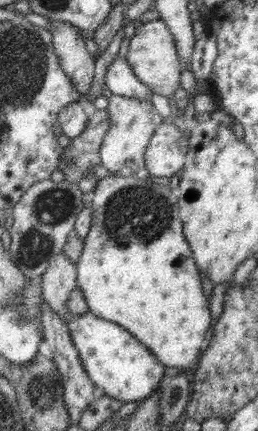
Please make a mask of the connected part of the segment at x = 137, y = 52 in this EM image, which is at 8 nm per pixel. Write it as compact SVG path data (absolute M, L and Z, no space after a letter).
M161 19L147 23L140 22L135 27L136 31L131 36L129 50L127 50L126 62L131 66L135 77L151 89L151 93L172 98L181 86L183 72L172 32Z

